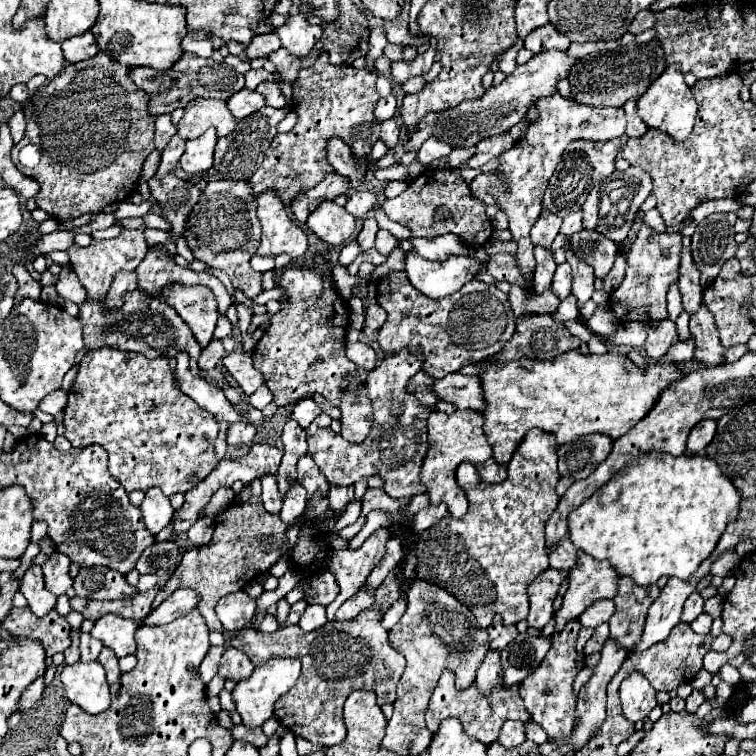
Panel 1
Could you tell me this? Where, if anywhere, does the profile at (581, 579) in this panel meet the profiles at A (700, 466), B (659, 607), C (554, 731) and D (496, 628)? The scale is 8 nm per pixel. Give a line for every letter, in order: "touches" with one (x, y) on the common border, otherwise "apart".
A: touches (600, 559)
B: apart
C: touches (566, 623)
D: apart

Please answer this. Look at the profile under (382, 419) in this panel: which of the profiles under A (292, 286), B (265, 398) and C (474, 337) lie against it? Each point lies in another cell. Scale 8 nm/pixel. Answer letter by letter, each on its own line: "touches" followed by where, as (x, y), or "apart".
A: touches (372, 416)
B: apart
C: touches (412, 352)

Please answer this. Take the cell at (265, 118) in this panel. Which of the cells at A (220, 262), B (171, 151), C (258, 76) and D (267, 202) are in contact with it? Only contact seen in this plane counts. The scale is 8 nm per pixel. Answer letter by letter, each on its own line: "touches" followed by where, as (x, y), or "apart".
A: touches (233, 179)
B: apart
C: apart
D: apart

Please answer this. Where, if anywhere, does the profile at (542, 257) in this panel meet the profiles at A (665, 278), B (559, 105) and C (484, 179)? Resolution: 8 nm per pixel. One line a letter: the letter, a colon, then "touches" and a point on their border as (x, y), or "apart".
A: apart
B: touches (535, 263)
C: apart

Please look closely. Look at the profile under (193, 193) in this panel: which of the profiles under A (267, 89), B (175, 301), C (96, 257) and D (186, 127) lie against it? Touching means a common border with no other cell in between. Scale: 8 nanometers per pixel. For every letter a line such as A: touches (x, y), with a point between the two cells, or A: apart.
A: apart
B: apart
C: apart
D: apart

